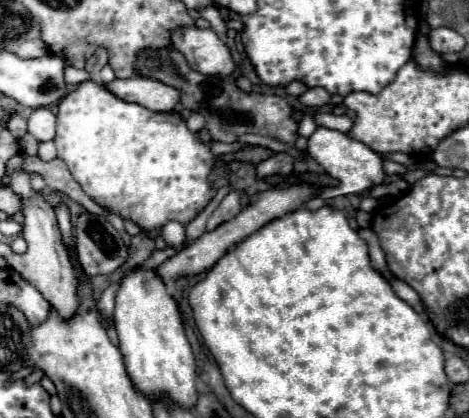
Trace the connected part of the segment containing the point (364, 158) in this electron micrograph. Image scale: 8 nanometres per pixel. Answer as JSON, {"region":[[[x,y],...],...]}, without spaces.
{"region":[[[317,127],[315,133],[307,139],[307,153],[325,167],[325,171],[339,179],[339,187],[333,189],[323,189],[317,193],[317,197],[321,199],[331,199],[331,197],[339,197],[339,195],[349,195],[349,193],[365,193],[375,185],[381,185],[385,181],[385,173],[383,173],[383,159],[381,155],[377,155],[375,151],[371,151],[367,145],[363,145],[361,141],[349,137],[347,133],[341,131],[333,131],[327,127]]]}

